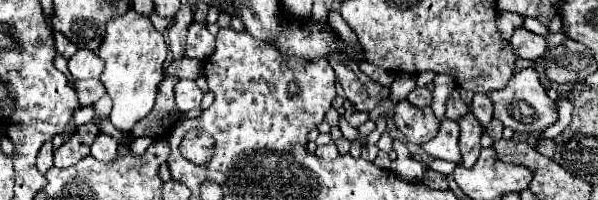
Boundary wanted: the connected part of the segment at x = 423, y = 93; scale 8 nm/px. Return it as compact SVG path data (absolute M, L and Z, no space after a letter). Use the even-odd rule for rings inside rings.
M416 87L411 93L408 94L406 99L418 108L430 106L432 102L432 92L430 92L426 87Z

